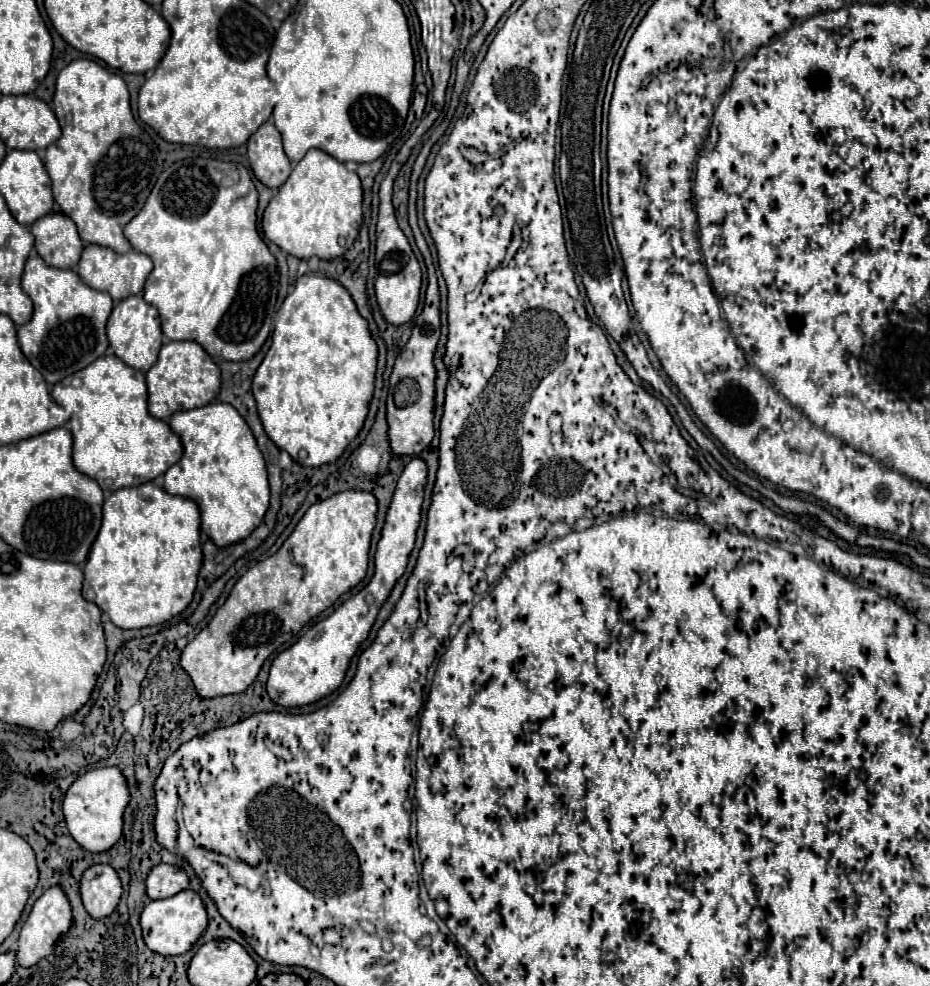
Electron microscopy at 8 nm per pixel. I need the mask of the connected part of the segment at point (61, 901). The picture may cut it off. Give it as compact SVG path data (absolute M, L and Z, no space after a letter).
M51 886L43 892L43 896L33 904L33 910L23 924L19 942L17 942L17 962L25 968L37 964L41 958L49 956L61 936L65 936L71 928L71 904L61 886Z

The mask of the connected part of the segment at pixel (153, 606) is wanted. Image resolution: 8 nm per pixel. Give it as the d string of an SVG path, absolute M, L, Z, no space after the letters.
M147 482L141 486L121 488L103 504L103 524L83 566L85 586L93 590L93 602L109 614L119 628L157 626L181 614L193 600L197 578L203 562L201 550L201 516L191 498L171 496L161 486Z

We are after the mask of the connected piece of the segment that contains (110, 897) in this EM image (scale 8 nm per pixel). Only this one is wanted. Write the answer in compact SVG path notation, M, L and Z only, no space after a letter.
M93 864L81 878L81 898L85 910L93 918L109 916L123 894L123 884L117 870L109 864Z

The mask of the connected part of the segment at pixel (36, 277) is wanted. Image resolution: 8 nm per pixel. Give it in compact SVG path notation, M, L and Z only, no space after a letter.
M37 254L25 264L23 290L33 300L35 310L31 322L17 328L19 346L49 384L61 382L107 352L109 340L105 324L113 310L113 300L107 292L89 288L75 270L47 266Z

